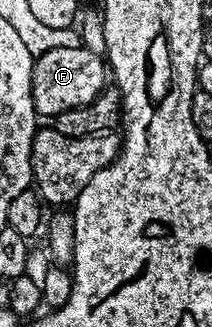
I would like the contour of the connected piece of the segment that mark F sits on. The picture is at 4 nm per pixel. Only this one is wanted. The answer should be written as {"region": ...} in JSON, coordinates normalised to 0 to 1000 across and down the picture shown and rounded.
{"region":[[[283,144],[170,171],[156,187],[156,318],[179,355],[264,358],[316,333],[373,333],[495,275],[524,220],[500,183],[429,150]]]}

